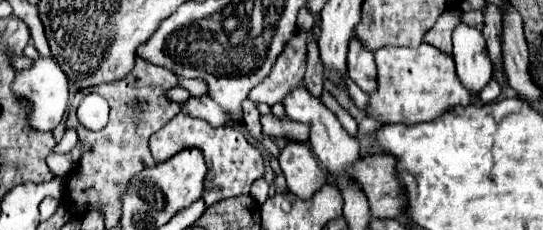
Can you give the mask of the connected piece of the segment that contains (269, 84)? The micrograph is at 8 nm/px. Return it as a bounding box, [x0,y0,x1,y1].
[250,20,318,104]

